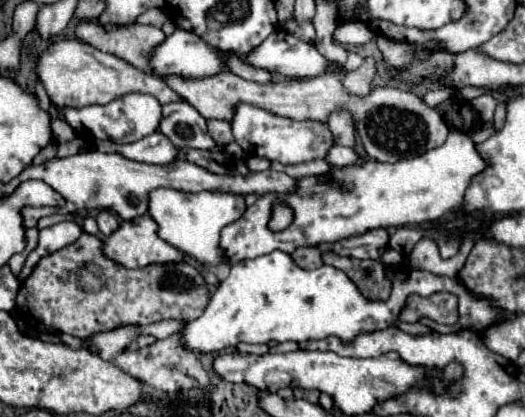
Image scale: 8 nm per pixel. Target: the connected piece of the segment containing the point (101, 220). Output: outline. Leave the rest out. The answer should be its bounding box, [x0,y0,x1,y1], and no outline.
[96,210,118,236]

